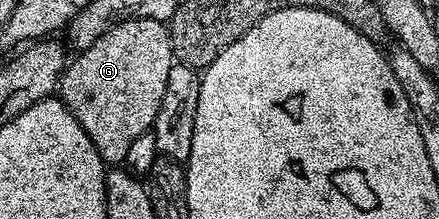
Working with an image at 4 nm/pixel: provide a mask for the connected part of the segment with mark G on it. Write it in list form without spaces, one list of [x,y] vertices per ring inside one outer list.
[[[122,20],[76,56],[79,57],[68,63],[59,78],[58,99],[71,111],[73,118],[81,122],[93,146],[97,146],[97,154],[101,154],[104,165],[122,165],[129,154],[129,145],[141,138],[141,134],[154,129],[157,110],[161,110],[161,98],[165,98],[165,82],[169,82],[173,63],[168,25],[162,20]]]

